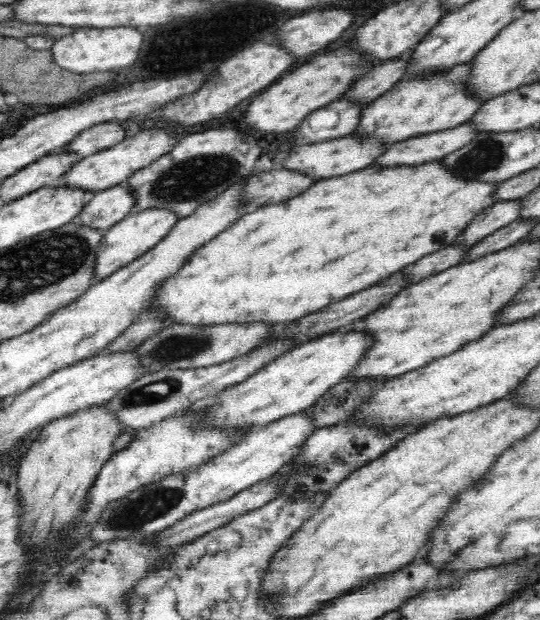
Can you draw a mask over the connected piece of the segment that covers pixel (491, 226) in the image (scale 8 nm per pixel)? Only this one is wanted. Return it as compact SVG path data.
M520 200L495 201L455 238L453 245L465 245L465 247L471 248L476 242L483 240L501 227L518 220L520 218L519 210L521 210Z

